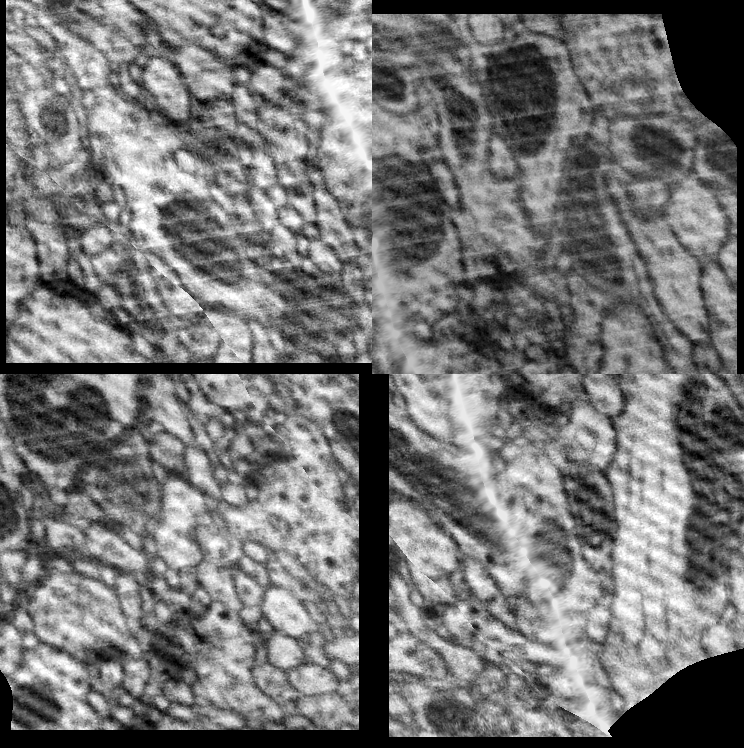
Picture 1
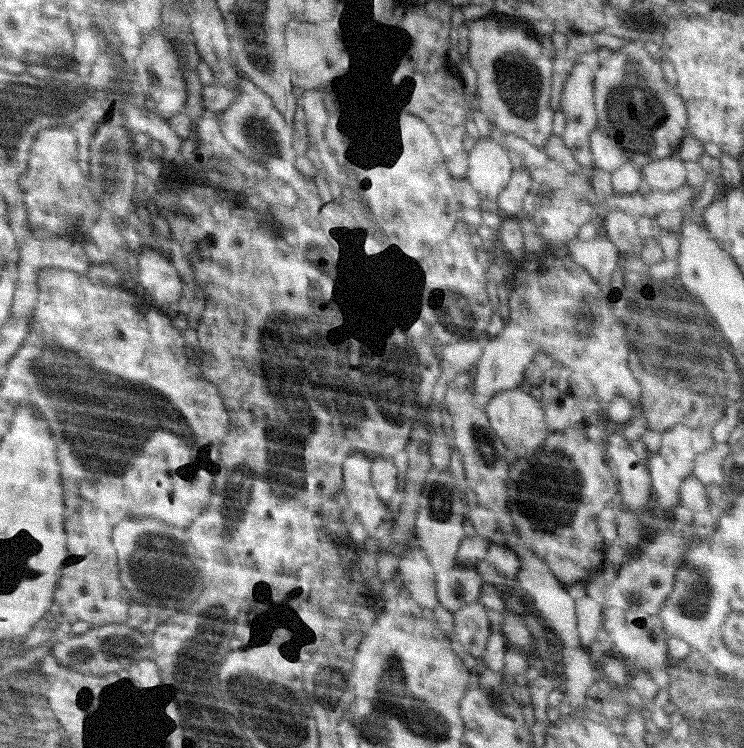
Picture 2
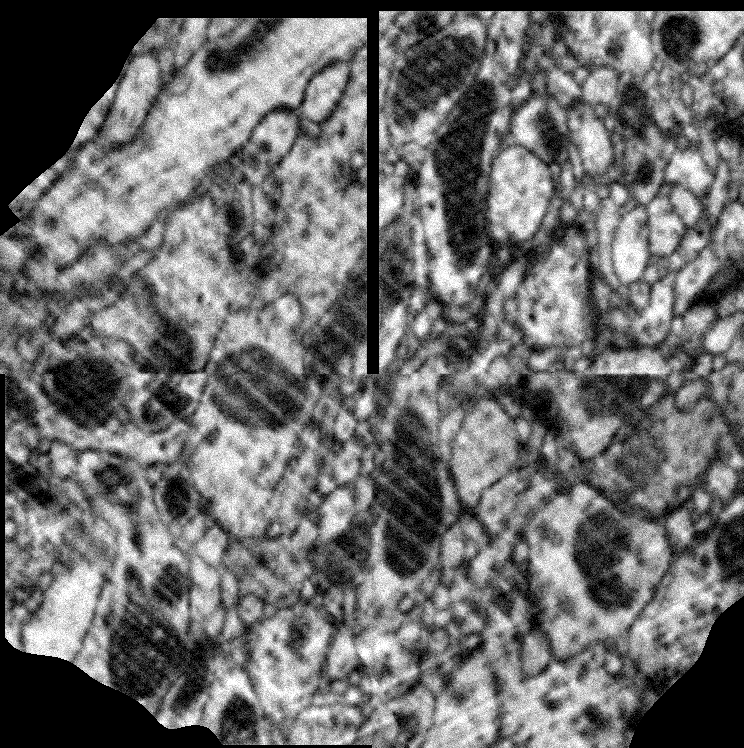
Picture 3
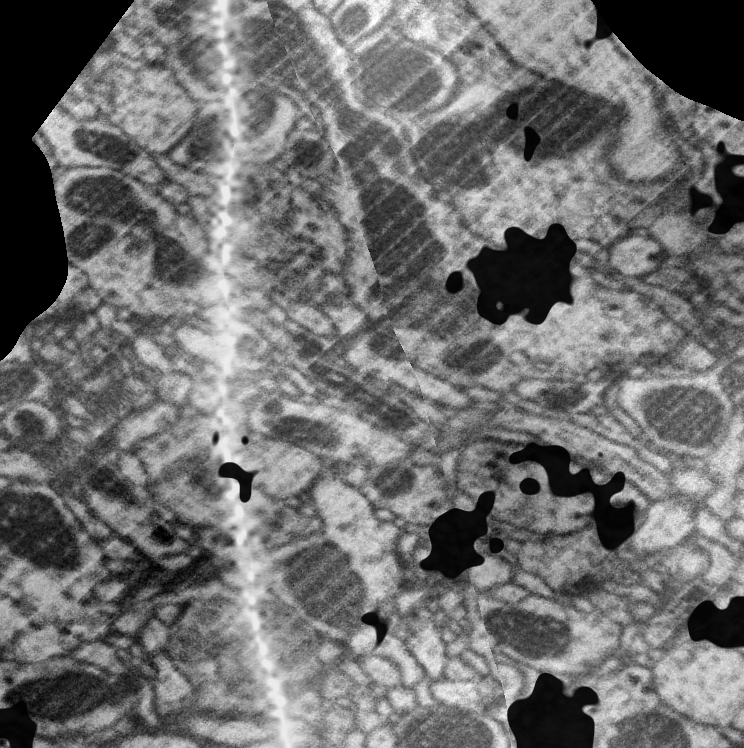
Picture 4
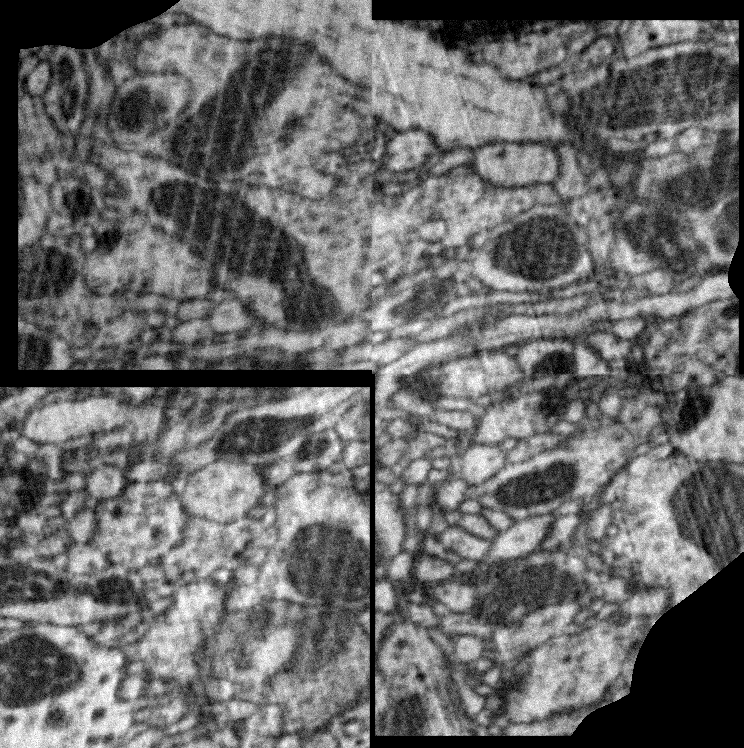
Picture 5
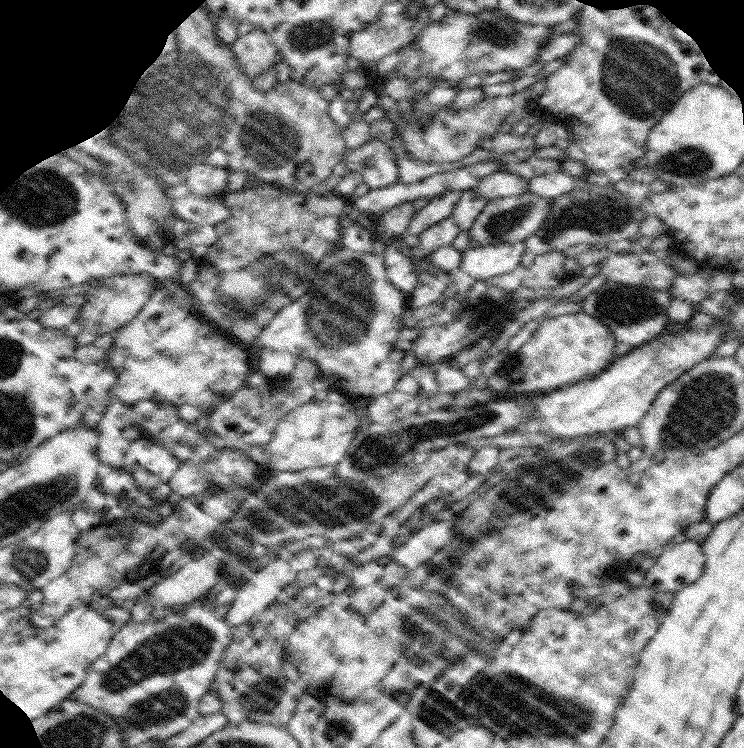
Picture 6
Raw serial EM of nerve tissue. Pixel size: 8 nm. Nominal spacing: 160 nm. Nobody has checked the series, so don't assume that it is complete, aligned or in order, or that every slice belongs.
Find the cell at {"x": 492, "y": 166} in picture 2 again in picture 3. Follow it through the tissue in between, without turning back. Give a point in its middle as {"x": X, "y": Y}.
{"x": 631, "y": 245}

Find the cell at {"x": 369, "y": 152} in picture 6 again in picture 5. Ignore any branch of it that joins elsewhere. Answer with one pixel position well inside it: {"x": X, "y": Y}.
{"x": 459, "y": 597}

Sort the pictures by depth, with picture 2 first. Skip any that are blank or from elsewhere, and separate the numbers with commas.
2, 4, 5, 6, 3, 1

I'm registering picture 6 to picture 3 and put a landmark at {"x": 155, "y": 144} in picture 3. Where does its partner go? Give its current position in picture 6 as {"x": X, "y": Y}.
{"x": 702, "y": 676}

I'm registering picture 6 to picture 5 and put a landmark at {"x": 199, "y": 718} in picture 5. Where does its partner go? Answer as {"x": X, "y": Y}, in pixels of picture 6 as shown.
{"x": 137, "y": 287}

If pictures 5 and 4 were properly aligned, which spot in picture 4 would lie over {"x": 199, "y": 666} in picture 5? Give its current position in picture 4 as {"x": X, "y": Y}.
{"x": 168, "y": 622}

